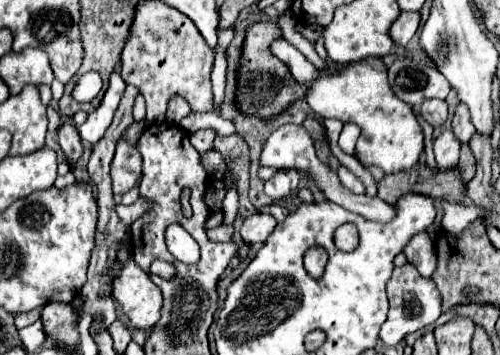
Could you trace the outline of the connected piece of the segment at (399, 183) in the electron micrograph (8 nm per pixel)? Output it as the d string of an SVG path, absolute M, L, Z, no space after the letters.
M417 163L409 171L399 171L383 177L383 187L377 187L377 193L387 203L395 205L395 201L405 193L421 193L435 199L445 199L451 203L459 203L465 191L465 183L461 181L459 169L449 169L447 173L431 171L425 163Z

